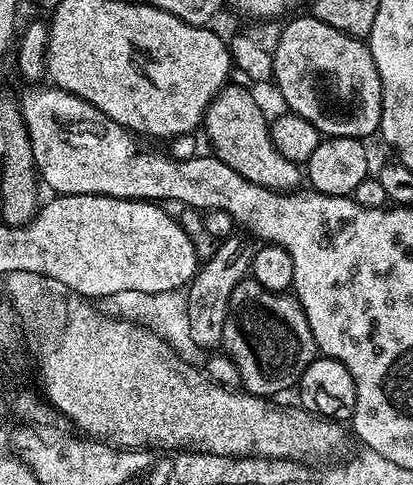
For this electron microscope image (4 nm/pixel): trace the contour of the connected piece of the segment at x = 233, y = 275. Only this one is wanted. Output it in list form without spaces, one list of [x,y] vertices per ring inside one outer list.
[[[236,233],[230,239],[222,240],[216,246],[213,257],[200,262],[199,270],[185,288],[189,309],[189,337],[193,337],[196,348],[218,348],[222,344],[229,297],[233,297],[233,289],[237,289],[240,281],[248,278],[251,258],[257,250],[256,244],[250,238],[242,239],[241,235]]]

